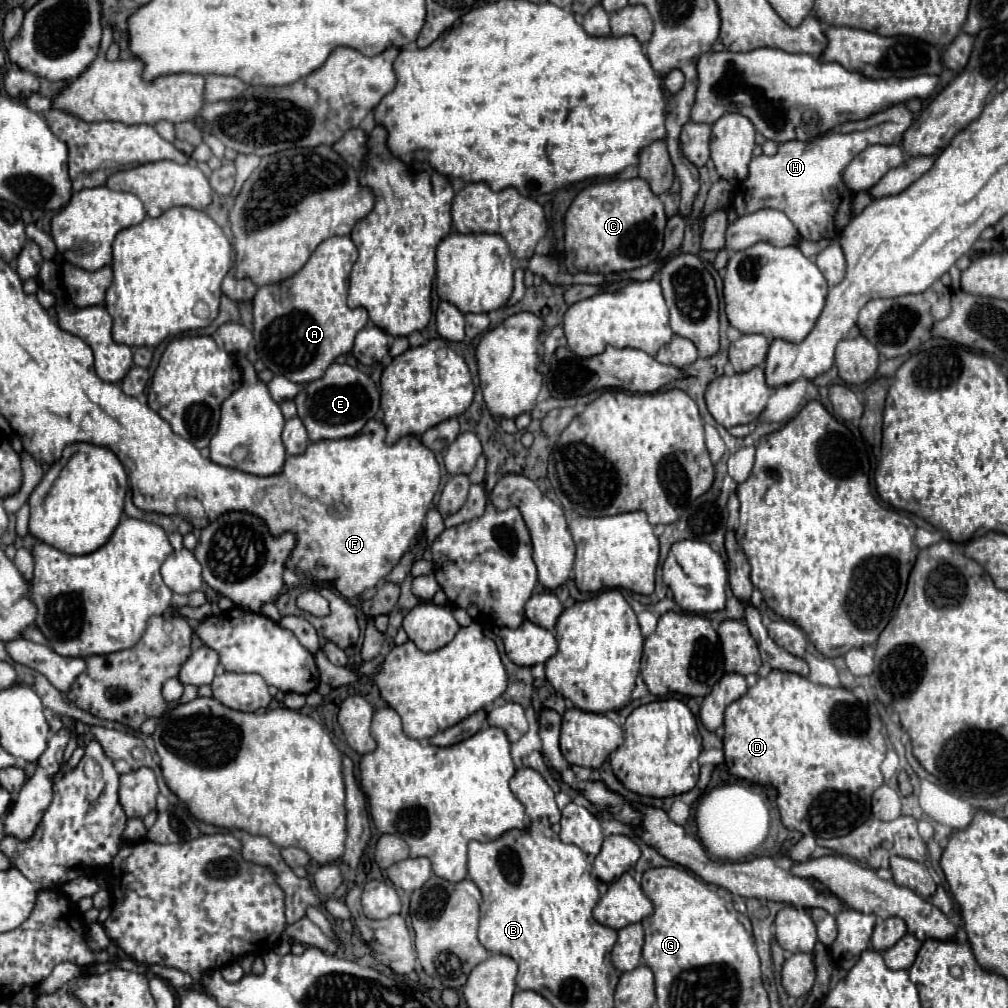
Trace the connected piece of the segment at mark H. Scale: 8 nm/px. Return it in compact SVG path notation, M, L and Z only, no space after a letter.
M905 105L891 107L891 111L881 111L879 115L871 115L871 119L847 121L843 125L837 125L835 131L815 137L811 139L811 143L809 141L783 143L773 157L767 155L753 157L749 165L749 177L741 181L733 191L733 207L737 207L735 209L737 215L741 217L755 213L757 209L771 207L783 211L791 219L791 223L799 229L801 237L807 241L819 241L821 237L837 239L837 235L851 219L853 193L845 187L841 179L847 163L851 163L851 159L869 145L875 143L899 145L903 127L907 127L903 123L897 123L901 119L911 119L911 113L907 111Z

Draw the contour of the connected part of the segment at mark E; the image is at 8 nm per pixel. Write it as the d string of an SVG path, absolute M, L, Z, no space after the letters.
M333 363L321 379L307 383L307 387L295 397L295 405L299 411L297 415L303 419L311 441L343 439L359 433L363 425L377 415L379 389L369 379L369 375L365 375L357 367Z

